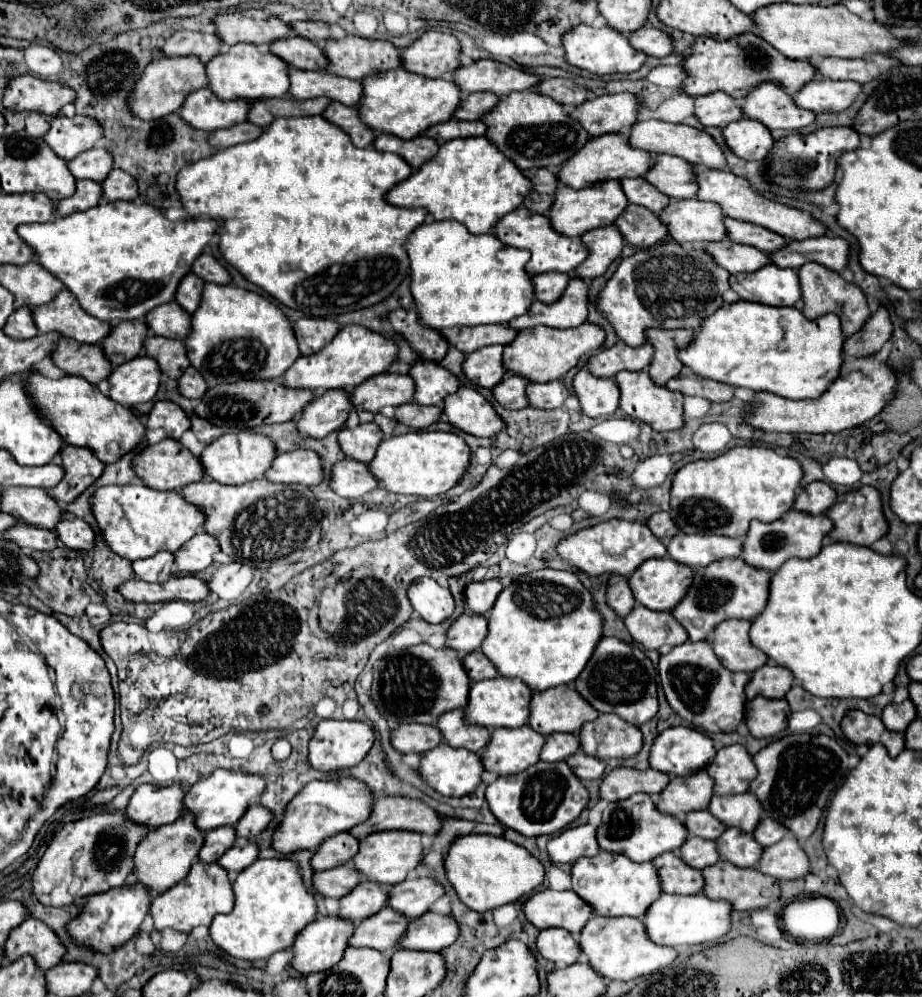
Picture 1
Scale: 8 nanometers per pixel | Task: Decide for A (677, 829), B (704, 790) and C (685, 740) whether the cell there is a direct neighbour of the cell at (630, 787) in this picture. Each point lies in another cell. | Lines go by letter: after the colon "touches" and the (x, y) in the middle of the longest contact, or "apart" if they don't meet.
A: touches (633, 794)
B: touches (664, 788)
C: touches (659, 770)

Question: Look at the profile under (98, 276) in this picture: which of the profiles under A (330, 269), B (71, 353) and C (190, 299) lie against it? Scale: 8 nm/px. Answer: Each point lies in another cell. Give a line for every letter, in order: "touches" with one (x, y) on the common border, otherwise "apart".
A: touches (207, 217)
B: apart
C: touches (179, 283)

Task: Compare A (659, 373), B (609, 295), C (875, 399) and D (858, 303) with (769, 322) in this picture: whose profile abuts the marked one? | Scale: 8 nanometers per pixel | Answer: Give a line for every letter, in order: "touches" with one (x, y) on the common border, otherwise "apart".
A: touches (684, 348)
B: touches (709, 316)
C: touches (803, 398)
D: touches (823, 315)

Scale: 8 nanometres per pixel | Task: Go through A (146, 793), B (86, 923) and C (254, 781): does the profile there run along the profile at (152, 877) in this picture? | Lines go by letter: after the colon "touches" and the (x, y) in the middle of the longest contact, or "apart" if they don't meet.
A: touches (169, 823)
B: touches (143, 884)
C: touches (194, 822)

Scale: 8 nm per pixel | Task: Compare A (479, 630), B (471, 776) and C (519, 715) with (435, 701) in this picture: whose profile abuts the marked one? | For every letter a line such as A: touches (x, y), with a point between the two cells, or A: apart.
A: touches (454, 649)
B: apart
C: touches (468, 695)

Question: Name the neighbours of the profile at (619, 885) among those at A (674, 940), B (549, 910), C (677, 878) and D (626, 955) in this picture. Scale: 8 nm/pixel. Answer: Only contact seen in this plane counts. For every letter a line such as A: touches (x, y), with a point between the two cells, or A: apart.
A: touches (651, 903)
B: touches (584, 900)
C: touches (658, 875)
D: touches (618, 916)

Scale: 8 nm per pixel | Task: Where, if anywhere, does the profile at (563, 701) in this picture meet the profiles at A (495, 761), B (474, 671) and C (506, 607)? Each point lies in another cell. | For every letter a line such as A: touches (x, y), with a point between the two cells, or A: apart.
A: touches (536, 730)
B: apart
C: touches (553, 686)

